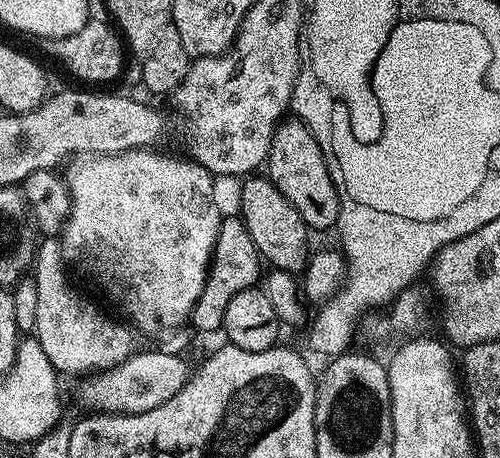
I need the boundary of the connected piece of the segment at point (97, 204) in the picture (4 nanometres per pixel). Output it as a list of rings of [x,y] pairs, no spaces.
[[[143,149],[141,151],[121,151],[115,155],[80,155],[71,158],[64,167],[66,188],[70,191],[70,212],[66,218],[66,224],[62,226],[60,232],[60,240],[62,239],[61,258],[67,264],[73,265],[75,263],[84,274],[91,275],[106,290],[107,297],[127,315],[125,318],[141,334],[143,331],[146,335],[154,335],[157,331],[170,331],[173,327],[180,326],[185,319],[187,322],[191,318],[196,301],[206,284],[210,258],[216,245],[216,233],[224,218],[223,212],[218,212],[218,203],[214,200],[216,179],[208,169],[204,169],[189,157],[176,159],[172,155],[157,155],[158,153],[154,149]]]

